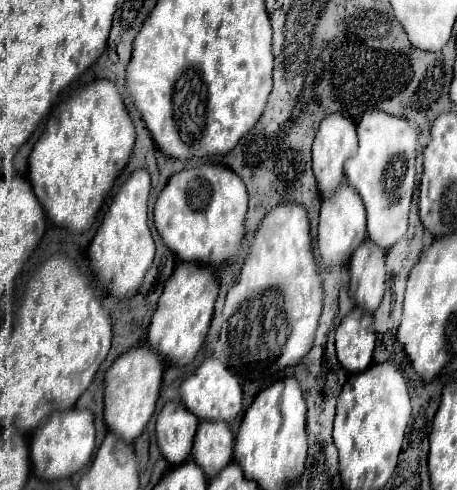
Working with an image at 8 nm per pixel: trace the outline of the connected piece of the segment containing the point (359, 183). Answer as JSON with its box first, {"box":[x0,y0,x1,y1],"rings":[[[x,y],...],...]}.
{"box":[344,111,418,251],"rings":[[[372,111],[366,113],[360,123],[358,123],[358,153],[354,157],[350,157],[344,165],[344,173],[346,173],[346,181],[348,185],[352,185],[364,205],[366,205],[366,213],[368,213],[368,239],[372,243],[376,243],[378,247],[382,247],[384,251],[388,251],[394,243],[398,243],[406,229],[408,229],[408,211],[410,211],[410,201],[412,201],[412,193],[414,193],[414,185],[416,185],[416,145],[418,145],[418,125],[402,119],[402,117],[394,117],[388,115],[384,111]]]}

